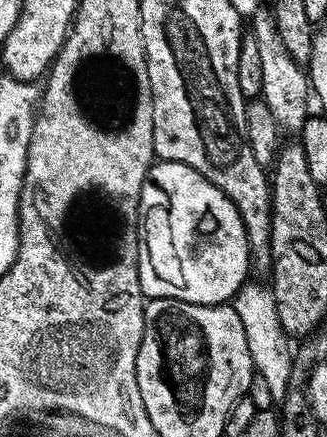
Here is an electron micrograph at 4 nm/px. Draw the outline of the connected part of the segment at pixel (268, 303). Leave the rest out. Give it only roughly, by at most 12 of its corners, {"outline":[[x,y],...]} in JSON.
{"outline":[[272,289],[233,299],[256,372],[247,394],[272,408],[291,387],[293,350]]}

